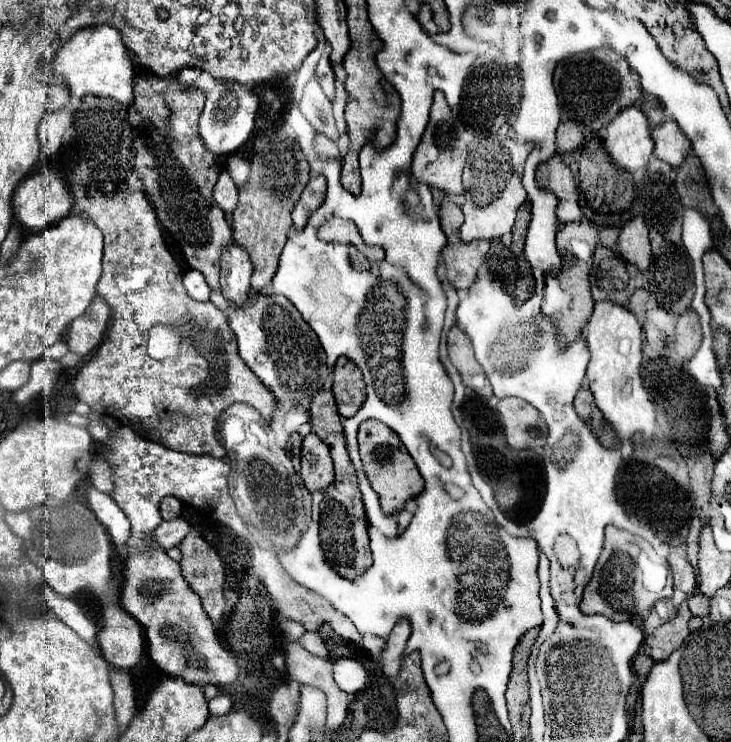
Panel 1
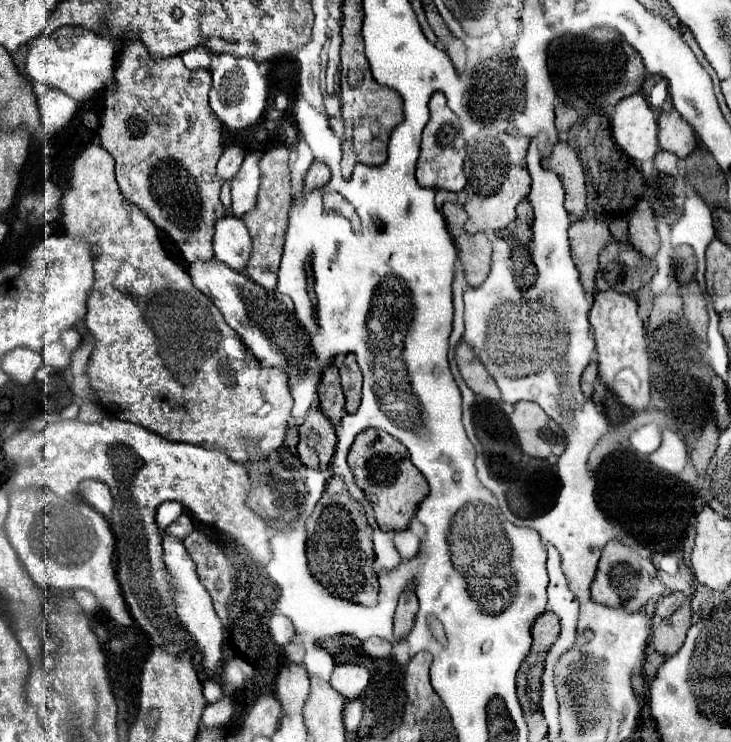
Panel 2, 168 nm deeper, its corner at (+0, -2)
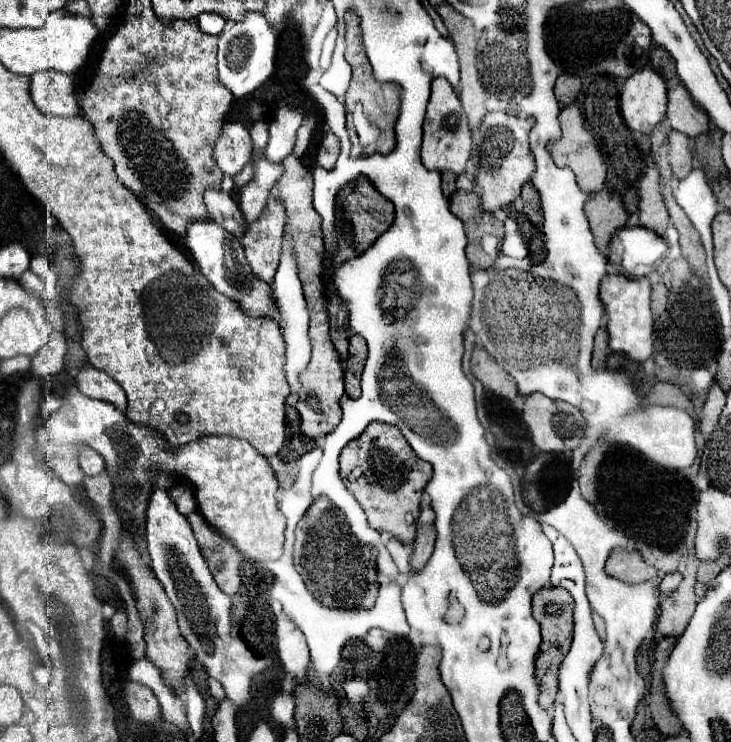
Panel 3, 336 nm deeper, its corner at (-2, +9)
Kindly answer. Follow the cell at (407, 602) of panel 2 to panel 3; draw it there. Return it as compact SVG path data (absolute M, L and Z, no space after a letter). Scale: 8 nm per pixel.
M424 507L420 513L420 519L416 523L416 539L414 539L414 557L412 557L412 571L420 571L426 561L430 559L434 551L434 511L430 507Z

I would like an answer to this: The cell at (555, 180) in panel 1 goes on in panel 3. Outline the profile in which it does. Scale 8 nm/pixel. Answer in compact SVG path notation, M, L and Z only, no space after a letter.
M568 105L562 109L560 113L560 127L562 127L562 137L554 143L548 143L548 149L556 161L558 167L570 167L576 175L576 181L578 181L578 187L592 195L592 193L598 193L604 189L604 179L606 179L606 167L604 167L604 159L598 151L598 147L594 145L594 139L590 135L590 131L584 127L584 119L578 111L576 105Z

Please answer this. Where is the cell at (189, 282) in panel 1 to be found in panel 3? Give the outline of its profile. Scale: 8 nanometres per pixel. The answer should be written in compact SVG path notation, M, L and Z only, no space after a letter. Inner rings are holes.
M214 221L192 223L188 229L186 245L192 251L192 257L198 265L198 269L214 285L216 291L220 291L228 299L236 301L248 317L270 317L280 323L280 319L272 313L272 309L266 309L266 297L262 297L264 283L260 283L258 277L252 273L246 257L244 257L244 249L234 235L226 233L220 225L214 225ZM248 281L254 281L254 283L248 285Z

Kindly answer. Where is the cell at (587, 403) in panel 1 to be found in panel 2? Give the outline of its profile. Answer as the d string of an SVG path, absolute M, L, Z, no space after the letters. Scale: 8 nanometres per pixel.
M594 360L594 362L590 362L590 364L586 366L586 370L584 370L584 374L582 374L582 392L584 392L586 396L592 396L596 378L598 378L598 362Z

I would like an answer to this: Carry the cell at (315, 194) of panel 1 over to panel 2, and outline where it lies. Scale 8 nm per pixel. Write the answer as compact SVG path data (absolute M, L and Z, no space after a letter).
M314 162L306 174L306 188L322 188L330 180L330 168L326 164Z

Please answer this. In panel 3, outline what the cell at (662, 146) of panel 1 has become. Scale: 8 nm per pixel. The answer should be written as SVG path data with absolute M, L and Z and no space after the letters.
M682 85L668 91L666 117L674 131L680 131L690 139L698 137L708 129L708 115L696 107L696 103L690 99L688 91Z

